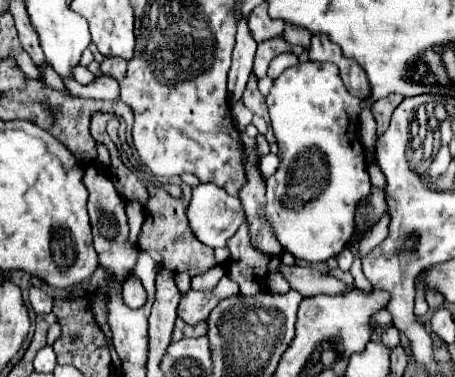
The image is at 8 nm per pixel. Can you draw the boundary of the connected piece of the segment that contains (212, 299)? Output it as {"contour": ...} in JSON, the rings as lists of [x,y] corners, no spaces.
{"contour":[[[227,275],[215,285],[215,289],[211,291],[195,291],[189,289],[187,293],[183,293],[181,303],[179,303],[179,317],[189,323],[189,325],[197,325],[199,321],[205,321],[209,317],[209,313],[213,311],[213,307],[219,305],[219,301],[237,295],[237,283],[231,281]]]}

